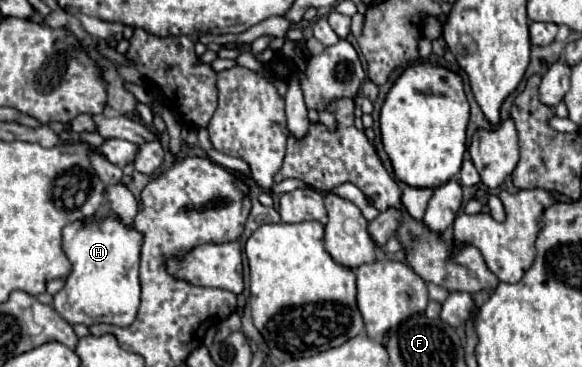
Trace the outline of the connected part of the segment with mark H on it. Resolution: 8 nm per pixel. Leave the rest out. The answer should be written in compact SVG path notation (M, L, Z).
M115 215L107 219L95 217L89 223L71 223L63 229L63 249L73 263L73 269L67 277L65 289L61 289L55 299L55 311L69 321L71 325L95 325L111 323L119 327L131 325L137 317L139 303L139 251L141 251L141 233L133 227L123 225Z

